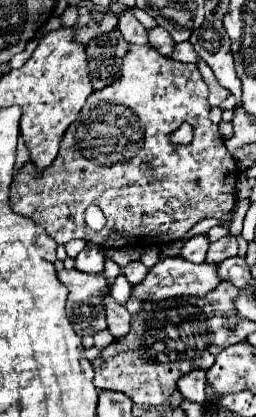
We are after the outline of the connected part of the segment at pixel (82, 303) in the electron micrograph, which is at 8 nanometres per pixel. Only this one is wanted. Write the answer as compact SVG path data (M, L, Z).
M62 269L58 279L68 287L66 313L70 323L74 325L76 335L96 335L96 331L106 329L106 311L104 311L104 295L110 285L100 273L82 273L78 269Z

